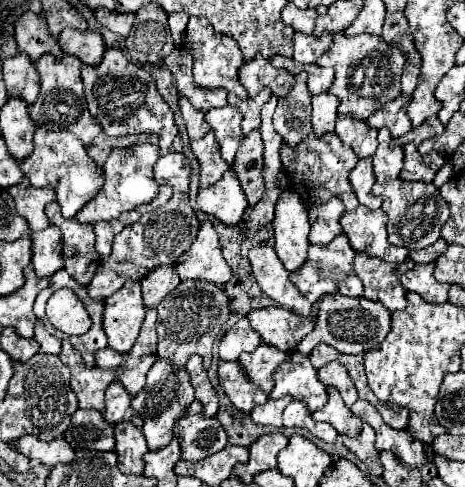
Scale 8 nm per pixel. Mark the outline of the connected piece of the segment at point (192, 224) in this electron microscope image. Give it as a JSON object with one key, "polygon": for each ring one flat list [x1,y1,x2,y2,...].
{"polygon":[[171,152,161,156,155,162,155,180,159,184,169,184,173,188,171,200,161,206,155,212,143,214,135,224,123,228,119,236,113,240,113,252,107,260,103,260,87,286,89,298,103,302,111,294,115,294,127,280,143,280,151,270,165,266,165,264,175,264,177,258,193,244,197,230,199,230,199,220,195,212,189,206,189,164,183,154]]}

